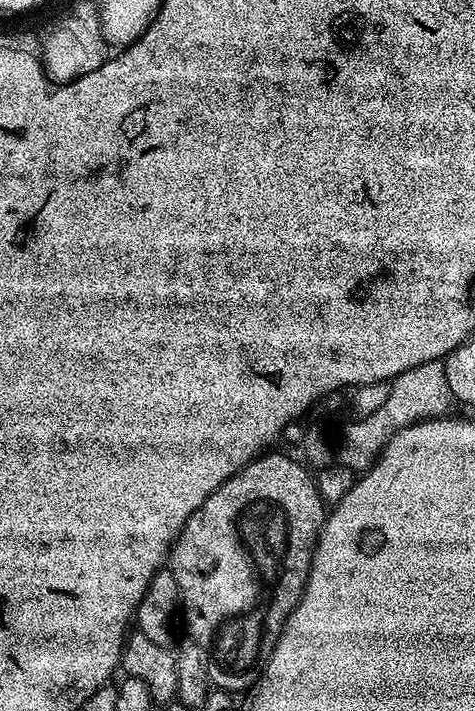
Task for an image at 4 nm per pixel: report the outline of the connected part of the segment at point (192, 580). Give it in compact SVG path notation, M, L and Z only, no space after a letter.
M277 450L269 451L257 460L251 460L242 471L235 472L229 480L222 482L194 514L186 522L186 526L180 535L177 536L175 544L170 549L170 571L180 587L180 598L182 601L182 616L188 619L188 633L191 639L204 647L204 651L209 653L213 661L220 664L232 664L240 656L240 648L248 652L251 648L256 648L259 644L274 646L280 640L280 635L284 632L284 626L288 622L288 615L296 609L296 603L300 601L300 596L304 593L304 587L308 581L308 571L312 569L312 553L316 550L316 540L320 537L320 529L324 527L326 519L326 505L320 496L320 490L313 473L299 459L291 460L288 456L283 456Z

